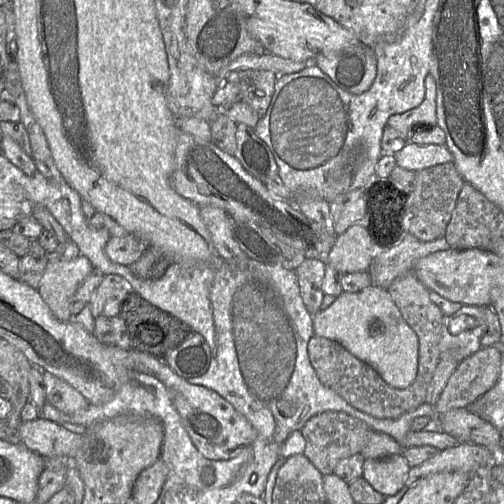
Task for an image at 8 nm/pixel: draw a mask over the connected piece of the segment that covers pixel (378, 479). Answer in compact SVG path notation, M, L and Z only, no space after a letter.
M402 454L383 459L365 459L362 477L376 491L389 497L406 484L410 468Z

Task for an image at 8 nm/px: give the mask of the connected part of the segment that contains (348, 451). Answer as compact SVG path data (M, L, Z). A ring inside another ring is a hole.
M325 411L311 417L301 428L306 445L303 454L323 474L332 474L337 464L361 453L373 430L362 420L341 411Z

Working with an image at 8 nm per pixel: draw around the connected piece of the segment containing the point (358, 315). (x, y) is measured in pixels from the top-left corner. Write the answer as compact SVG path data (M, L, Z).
M369 286L359 292L342 292L326 309L312 316L314 335L340 343L372 366L391 387L405 389L418 372L419 339L404 320L387 289Z

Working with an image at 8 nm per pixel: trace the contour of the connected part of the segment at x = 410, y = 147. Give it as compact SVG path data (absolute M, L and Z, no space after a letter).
M407 142L394 157L397 166L414 172L453 161L446 145L416 145L411 142Z

